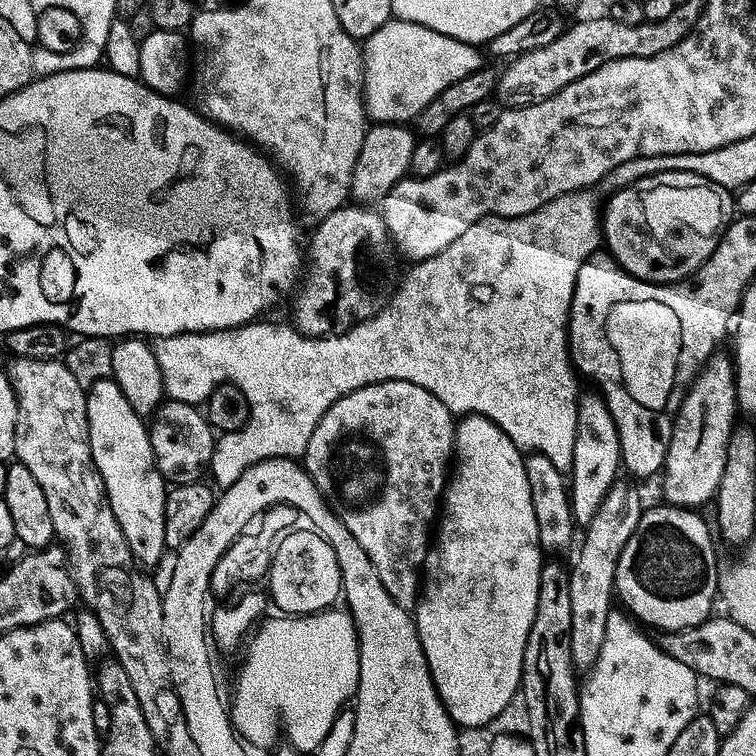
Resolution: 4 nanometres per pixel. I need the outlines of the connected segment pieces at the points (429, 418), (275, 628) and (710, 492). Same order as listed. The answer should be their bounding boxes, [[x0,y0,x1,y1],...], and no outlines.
[[304,380,450,610],[230,610,360,754],[662,385,740,510]]

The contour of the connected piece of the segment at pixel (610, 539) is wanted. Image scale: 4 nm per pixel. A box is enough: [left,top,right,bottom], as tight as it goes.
[569,480,646,669]

